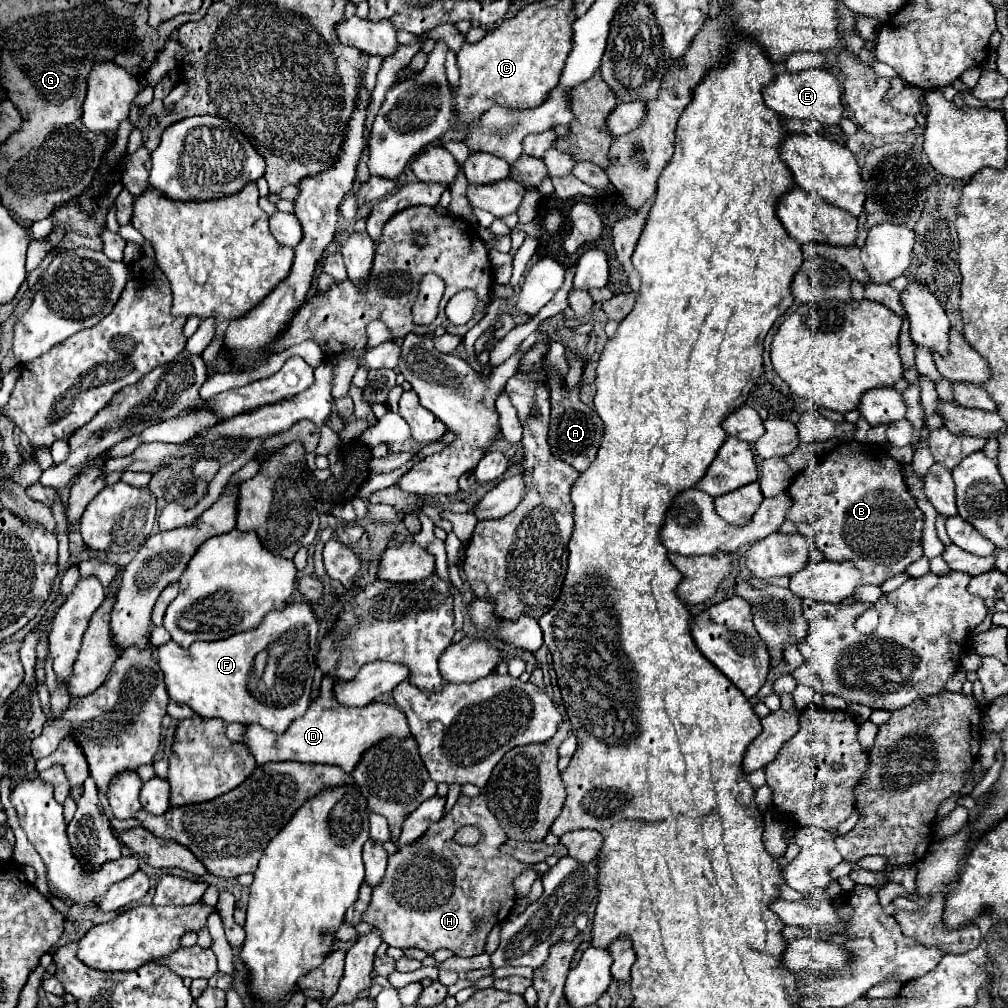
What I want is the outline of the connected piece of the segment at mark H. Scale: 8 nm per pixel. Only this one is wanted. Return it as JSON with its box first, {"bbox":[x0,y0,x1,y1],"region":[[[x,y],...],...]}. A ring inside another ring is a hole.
{"bbox":[362,794,528,956],"region":[[[460,794],[454,808],[436,824],[432,824],[424,836],[416,842],[398,848],[388,856],[388,868],[382,882],[374,888],[368,910],[362,914],[362,922],[372,924],[380,930],[382,940],[388,946],[396,948],[420,948],[428,954],[434,954],[438,948],[448,948],[456,956],[476,956],[482,954],[488,932],[496,922],[508,918],[510,908],[514,906],[514,878],[528,866],[512,860],[512,856],[500,852],[500,844],[506,842],[504,830],[496,824],[496,818],[486,806],[482,794],[468,798]],[[462,826],[476,826],[482,832],[482,838],[476,846],[460,846],[452,840],[454,832]]]}

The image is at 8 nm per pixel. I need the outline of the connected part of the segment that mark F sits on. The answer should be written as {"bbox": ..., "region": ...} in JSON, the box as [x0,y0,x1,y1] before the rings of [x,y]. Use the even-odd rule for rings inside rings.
{"bbox":[158,602,318,734],"region":[[[288,602],[282,610],[268,612],[258,628],[234,634],[216,642],[196,642],[190,648],[180,648],[168,642],[158,648],[160,668],[166,676],[166,688],[172,700],[190,706],[202,718],[220,718],[226,724],[240,722],[244,726],[260,724],[266,730],[284,734],[288,726],[300,718],[310,704],[310,688],[316,670],[318,622],[306,602]]]}

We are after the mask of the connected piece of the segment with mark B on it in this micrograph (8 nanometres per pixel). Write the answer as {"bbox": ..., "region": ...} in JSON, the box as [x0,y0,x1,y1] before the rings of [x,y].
{"bbox":[788,442,924,586],"region":[[[846,442],[838,444],[824,460],[812,468],[806,468],[790,484],[788,494],[792,496],[792,508],[788,518],[792,522],[808,522],[816,528],[818,548],[824,552],[826,560],[832,562],[854,562],[862,572],[860,584],[880,586],[886,578],[902,574],[908,564],[922,558],[922,528],[924,514],[916,506],[914,498],[908,494],[908,486],[902,476],[902,466],[890,458],[884,448],[874,444]]]}

